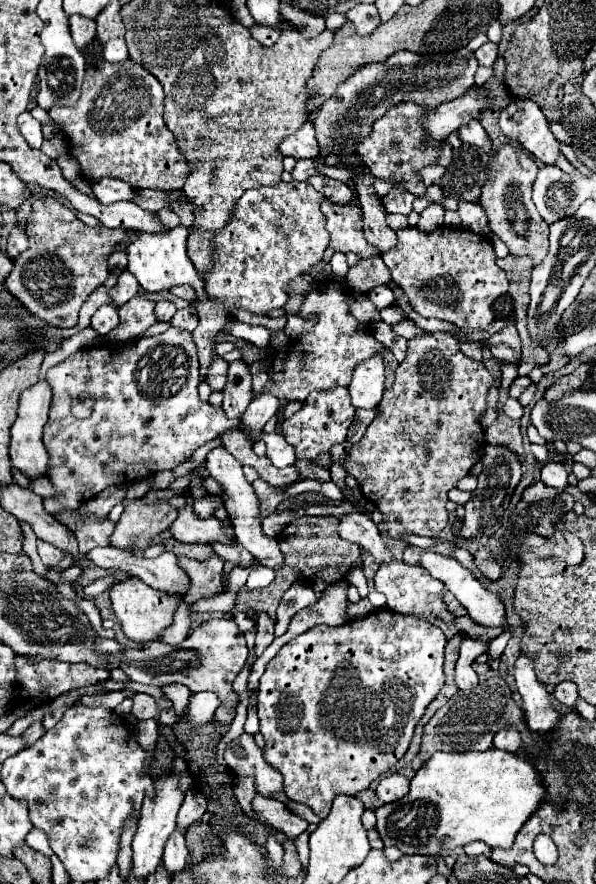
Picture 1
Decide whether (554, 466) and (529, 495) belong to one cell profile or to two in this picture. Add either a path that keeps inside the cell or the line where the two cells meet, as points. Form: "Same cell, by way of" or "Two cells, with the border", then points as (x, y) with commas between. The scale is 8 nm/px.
Two cells, with the border (539, 480), (542, 481), (542, 483), (546, 485), (546, 487), (556, 488), (562, 491)

